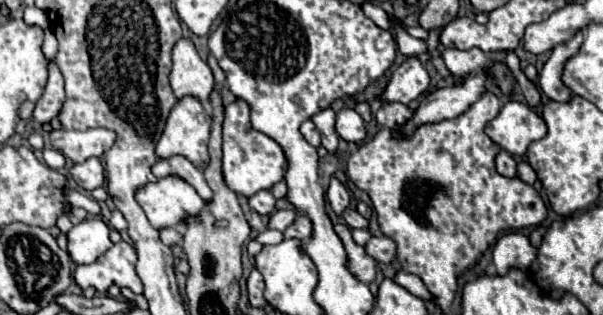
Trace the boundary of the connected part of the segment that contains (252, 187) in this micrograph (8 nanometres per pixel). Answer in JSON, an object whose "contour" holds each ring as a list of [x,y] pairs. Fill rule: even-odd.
{"contour":[[[236,100],[224,110],[224,158],[222,158],[222,174],[224,182],[230,190],[242,196],[254,196],[260,190],[270,190],[276,182],[284,178],[286,158],[282,148],[262,132],[256,132],[250,126],[250,108],[244,100]]]}

